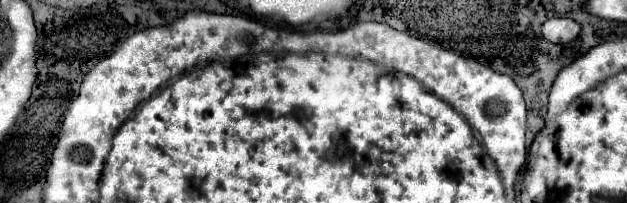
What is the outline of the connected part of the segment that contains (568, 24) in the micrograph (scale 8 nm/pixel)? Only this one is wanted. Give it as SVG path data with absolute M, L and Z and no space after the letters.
M548 19L542 25L542 37L550 43L562 43L572 41L580 33L580 25L572 19Z

